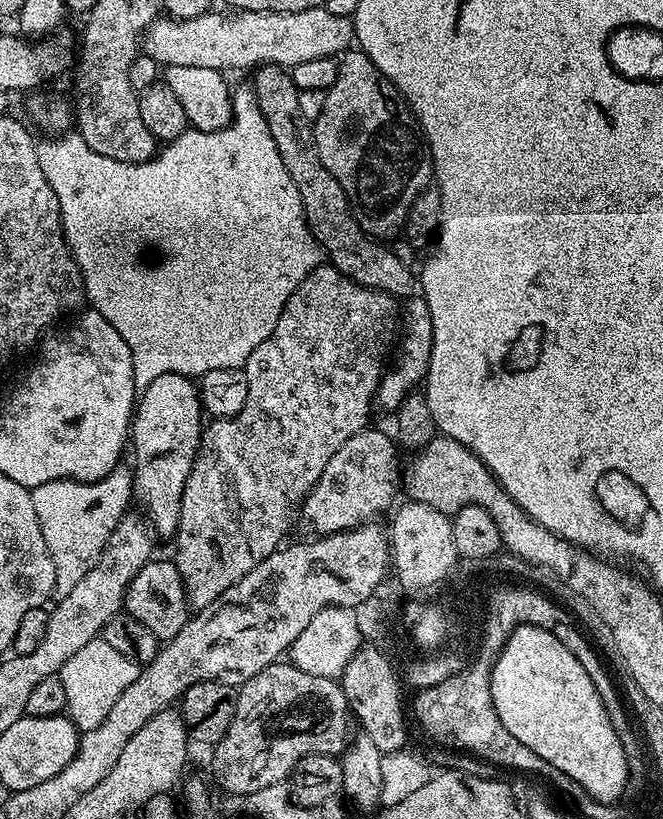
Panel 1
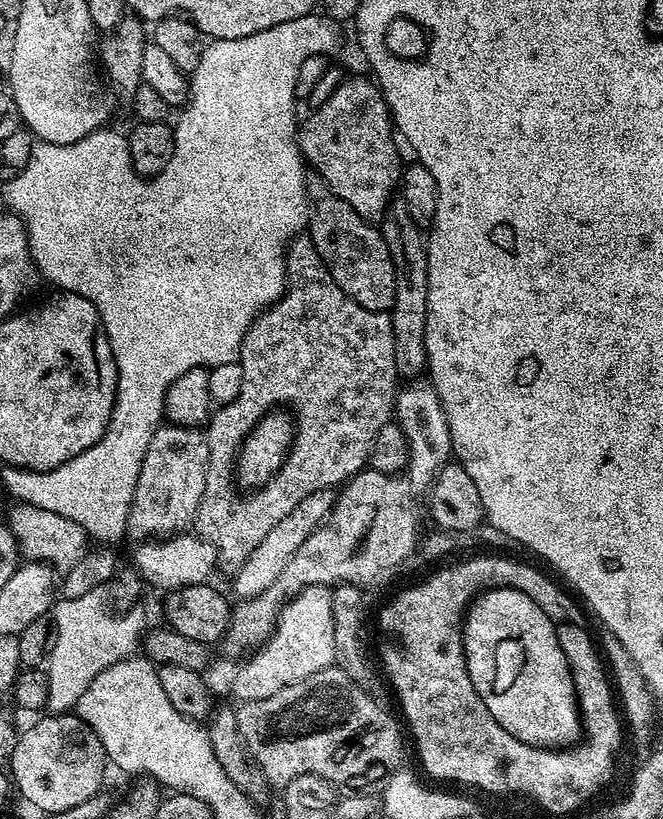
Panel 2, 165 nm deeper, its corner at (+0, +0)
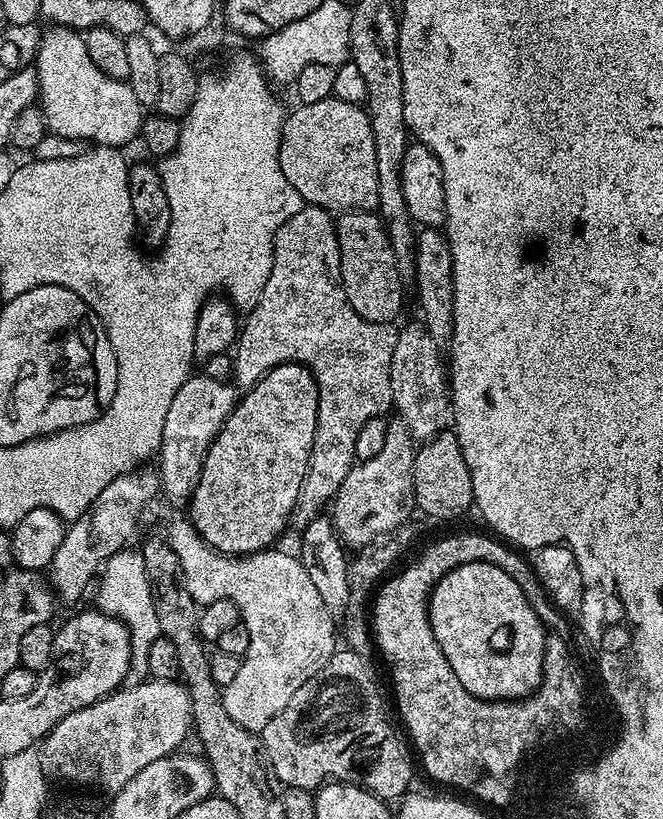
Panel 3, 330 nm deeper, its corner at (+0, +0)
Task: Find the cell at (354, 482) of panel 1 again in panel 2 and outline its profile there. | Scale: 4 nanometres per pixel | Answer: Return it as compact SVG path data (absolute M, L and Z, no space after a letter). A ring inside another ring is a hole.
M319 488L302 498L302 502L298 502L298 506L294 506L294 510L290 510L290 514L282 518L282 522L276 523L266 533L266 538L262 538L262 542L254 546L254 554L250 554L244 565L235 572L237 597L257 596L262 590L266 590L266 586L270 586L270 582L274 582L274 578L278 578L278 574L286 570L286 562L290 562L298 546L302 546L302 542L306 542L306 538L310 538L310 534L314 534L314 530L327 520L336 504L336 498L337 493L332 488Z

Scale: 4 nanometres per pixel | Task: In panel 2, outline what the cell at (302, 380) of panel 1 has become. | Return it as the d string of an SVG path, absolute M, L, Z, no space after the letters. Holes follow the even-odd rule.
M308 235L294 237L288 245L286 259L288 279L284 295L271 308L261 312L244 335L238 361L242 366L242 390L229 404L219 405L206 425L206 490L202 490L194 528L199 539L207 540L215 548L219 571L228 574L235 574L244 565L246 558L254 554L254 546L258 546L258 542L266 538L266 533L276 523L282 522L282 518L286 518L302 498L319 488L343 485L357 472L365 471L374 438L378 438L378 430L393 419L396 407L398 377L394 366L391 315L366 310L350 299L338 282L334 282ZM279 408L287 410L295 424L292 447L284 457L284 465L264 484L249 491L252 492L249 496L239 496L234 469L238 464L240 446L266 413Z

